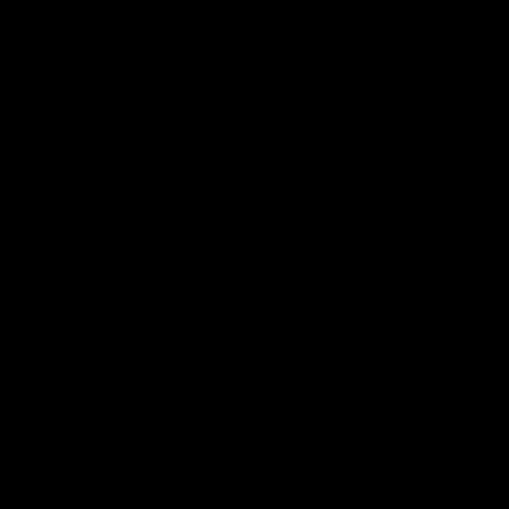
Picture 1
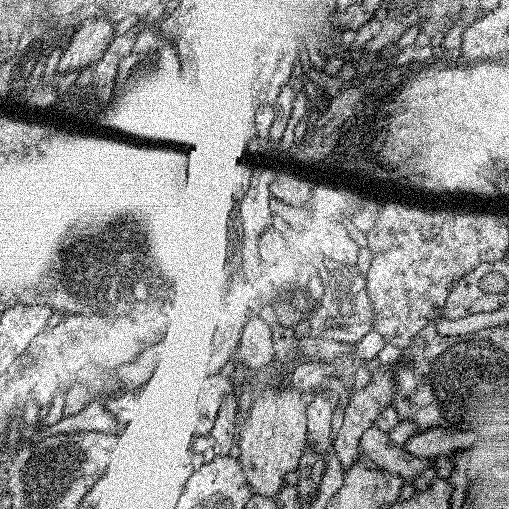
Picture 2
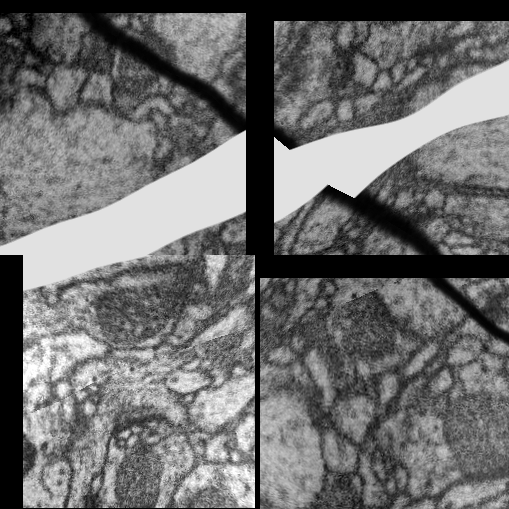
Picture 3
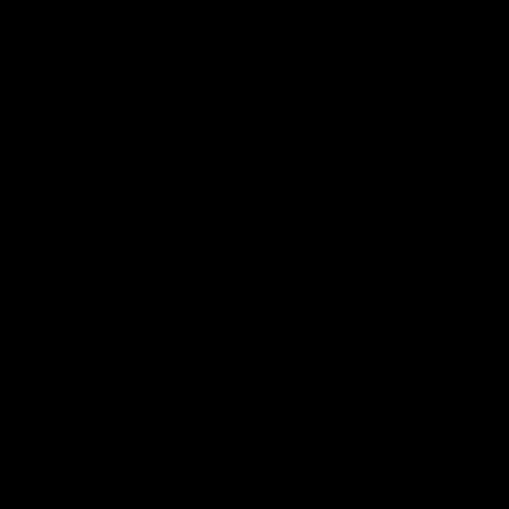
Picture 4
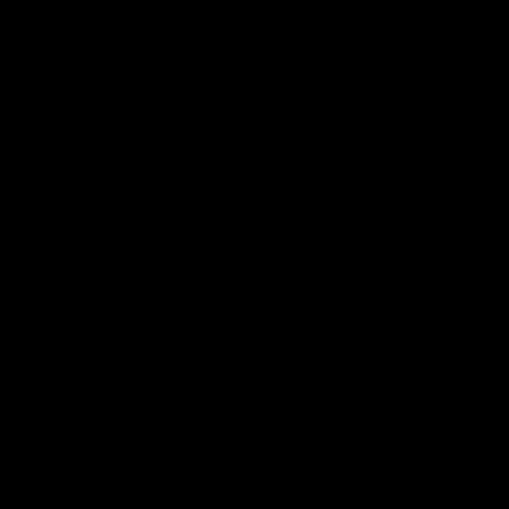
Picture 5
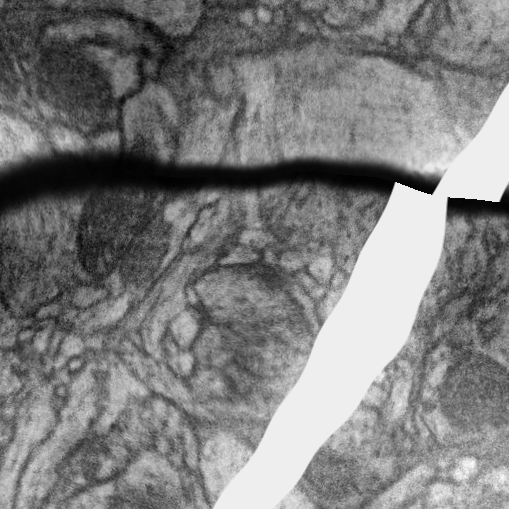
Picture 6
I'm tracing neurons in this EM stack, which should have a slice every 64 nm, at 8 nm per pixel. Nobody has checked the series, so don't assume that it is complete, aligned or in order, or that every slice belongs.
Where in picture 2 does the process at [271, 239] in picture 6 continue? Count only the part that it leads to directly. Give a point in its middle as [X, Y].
[274, 244]

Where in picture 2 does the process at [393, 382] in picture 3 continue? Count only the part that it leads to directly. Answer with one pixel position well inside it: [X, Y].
[369, 347]

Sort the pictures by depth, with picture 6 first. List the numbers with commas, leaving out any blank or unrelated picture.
6, 2, 3

